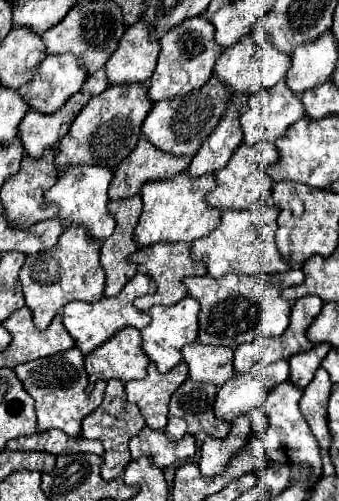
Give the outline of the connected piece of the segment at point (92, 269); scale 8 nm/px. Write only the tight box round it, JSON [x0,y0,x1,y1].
[21,224,105,330]

